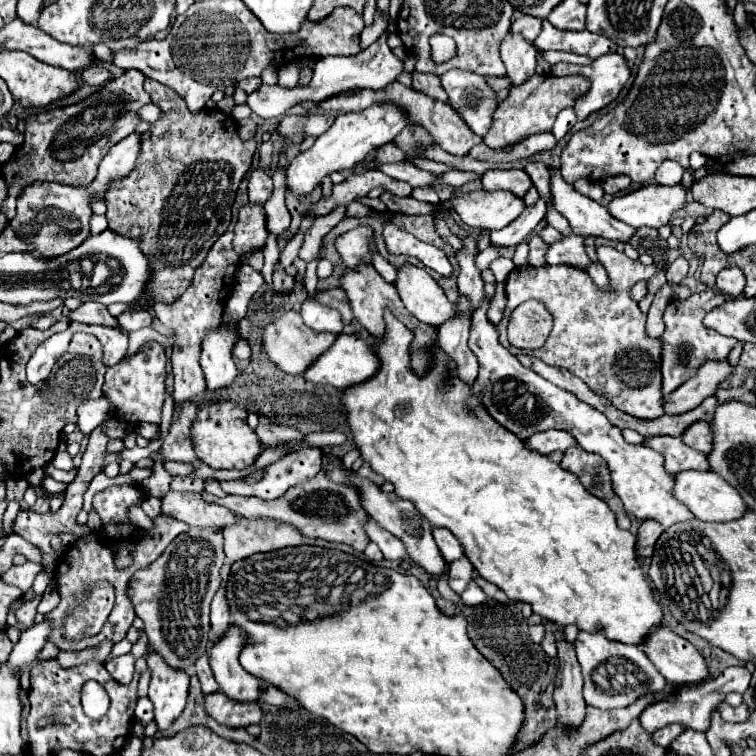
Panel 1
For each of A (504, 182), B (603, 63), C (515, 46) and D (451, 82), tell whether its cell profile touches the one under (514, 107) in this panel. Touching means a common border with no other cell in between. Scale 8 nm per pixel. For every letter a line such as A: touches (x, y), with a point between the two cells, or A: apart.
A: apart
B: touches (563, 75)
C: touches (523, 83)
D: touches (491, 119)

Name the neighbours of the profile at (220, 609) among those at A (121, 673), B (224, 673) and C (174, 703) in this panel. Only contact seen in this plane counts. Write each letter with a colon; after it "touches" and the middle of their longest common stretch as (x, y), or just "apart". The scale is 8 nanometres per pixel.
A: apart
B: touches (224, 635)
C: apart

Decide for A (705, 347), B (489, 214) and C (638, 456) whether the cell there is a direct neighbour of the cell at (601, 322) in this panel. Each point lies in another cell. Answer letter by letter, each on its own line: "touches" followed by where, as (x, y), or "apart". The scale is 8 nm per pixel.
A: touches (659, 366)
B: apart
C: touches (501, 343)

